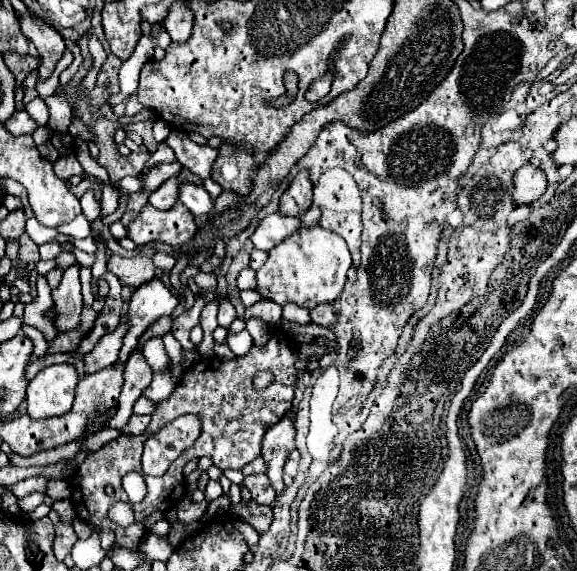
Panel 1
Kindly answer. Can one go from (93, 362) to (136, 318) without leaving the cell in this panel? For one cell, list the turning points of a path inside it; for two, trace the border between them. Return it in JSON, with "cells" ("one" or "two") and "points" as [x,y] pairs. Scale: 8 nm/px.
{"cells":"two","points":[[114,365],[117,361],[117,356],[121,349],[122,339],[124,338],[125,332],[127,331],[127,326],[125,324],[124,318]]}

